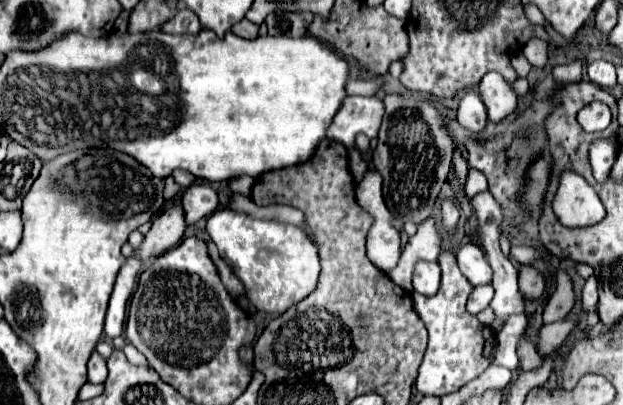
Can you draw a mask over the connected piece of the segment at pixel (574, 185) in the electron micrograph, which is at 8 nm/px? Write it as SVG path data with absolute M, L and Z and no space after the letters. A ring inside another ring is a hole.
M564 172L554 196L554 214L568 228L586 228L604 220L606 210L592 186L576 172Z

